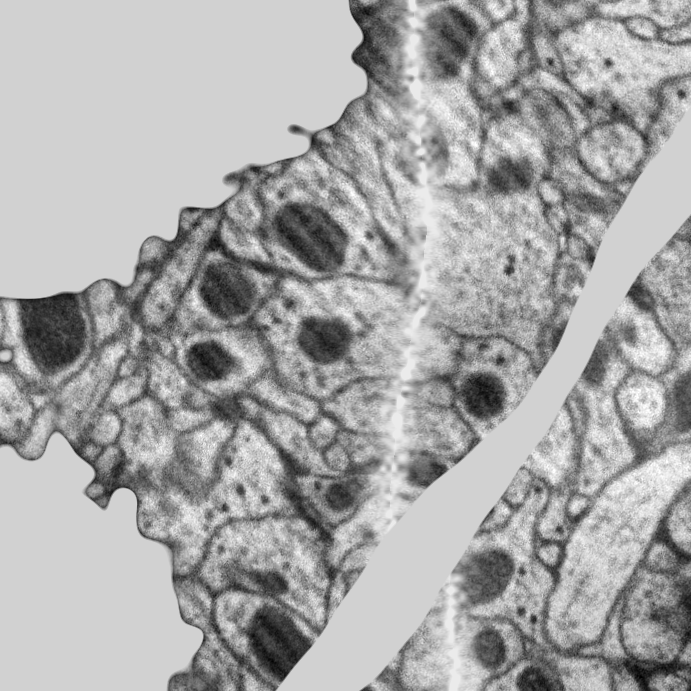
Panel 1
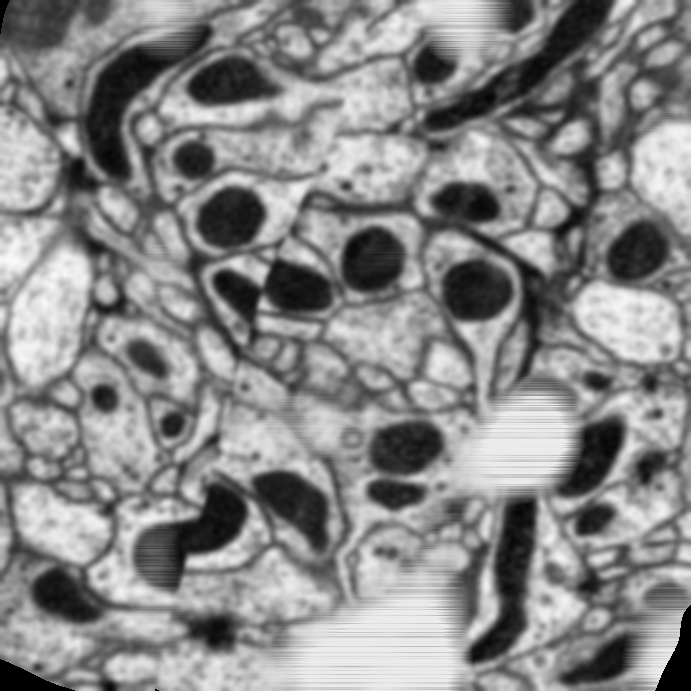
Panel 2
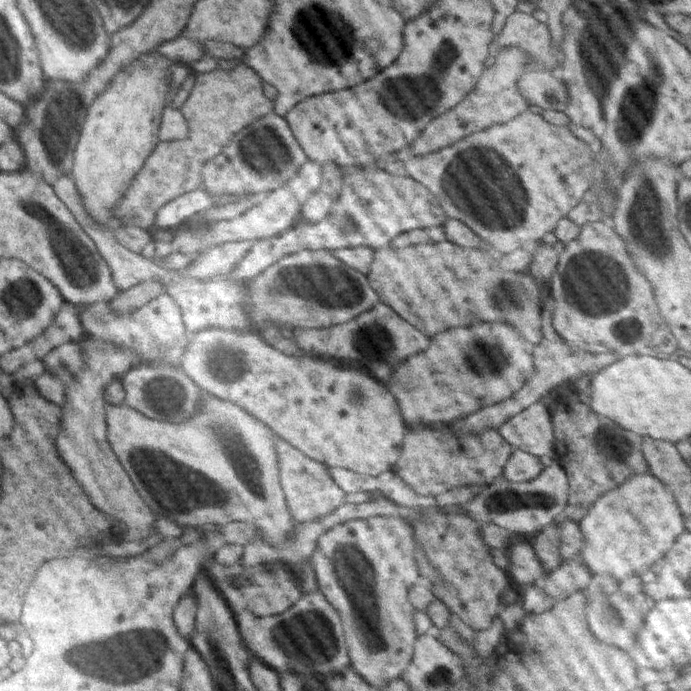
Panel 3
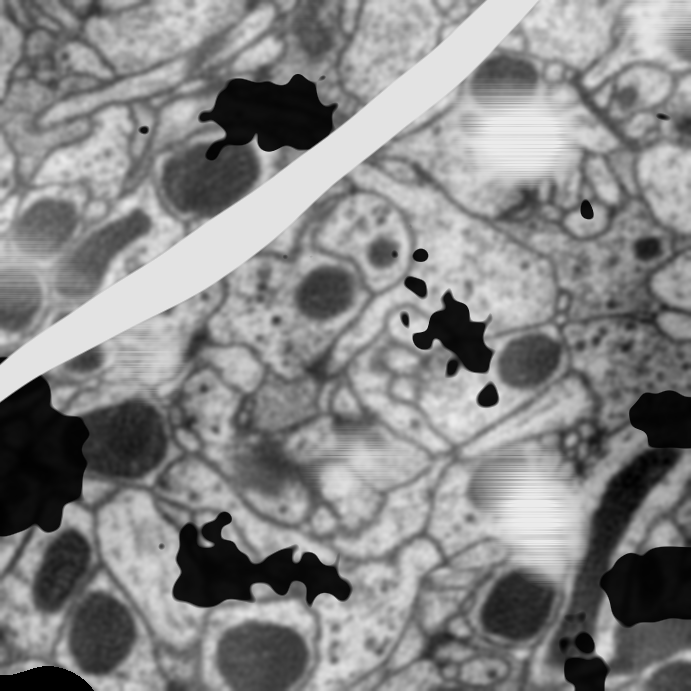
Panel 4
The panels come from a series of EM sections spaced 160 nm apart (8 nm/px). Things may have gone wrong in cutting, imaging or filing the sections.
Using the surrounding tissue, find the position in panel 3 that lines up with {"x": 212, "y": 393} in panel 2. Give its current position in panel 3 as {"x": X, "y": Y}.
{"x": 285, "y": 193}

